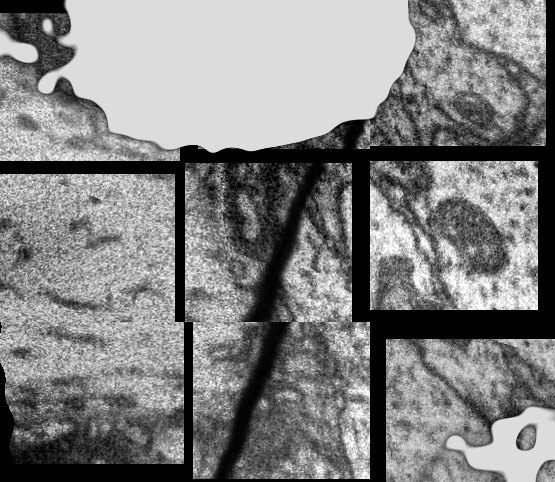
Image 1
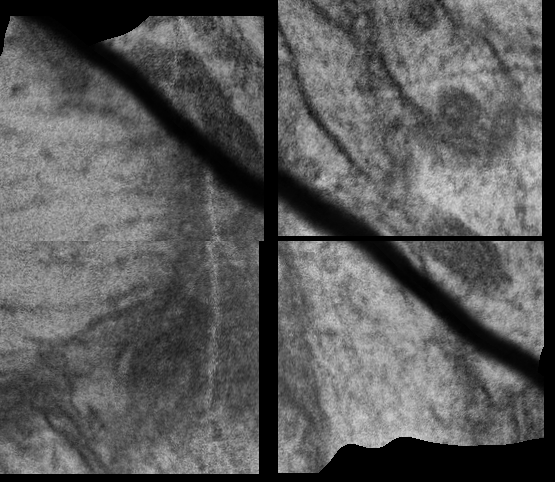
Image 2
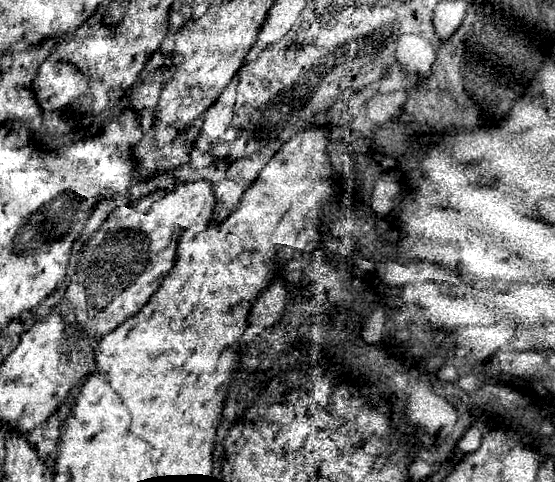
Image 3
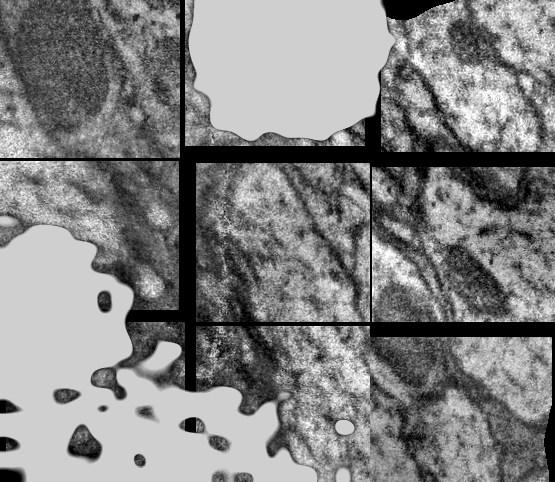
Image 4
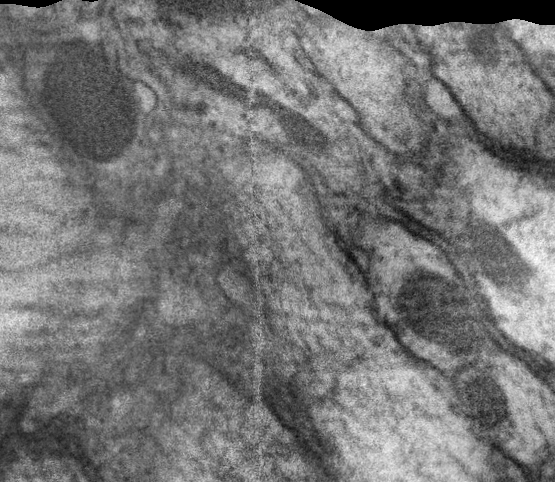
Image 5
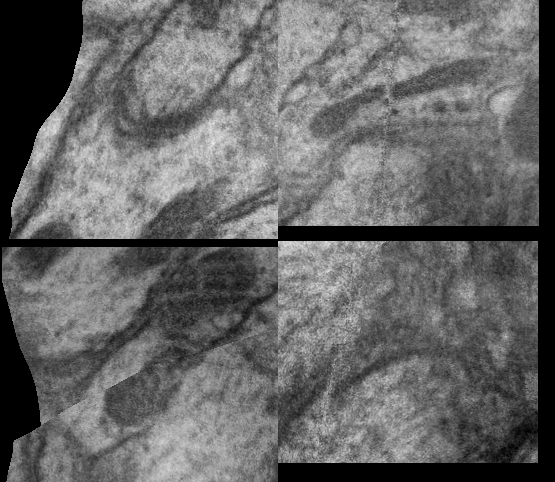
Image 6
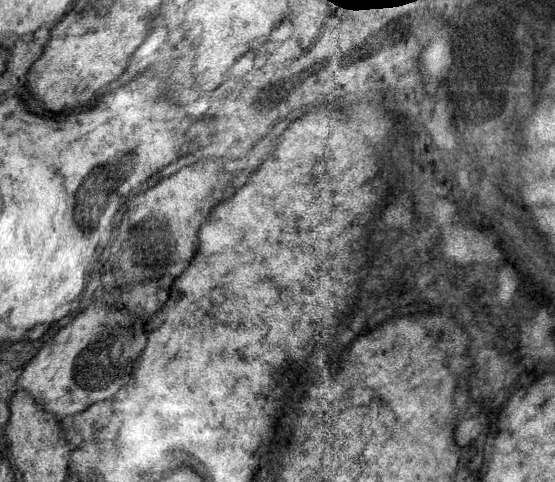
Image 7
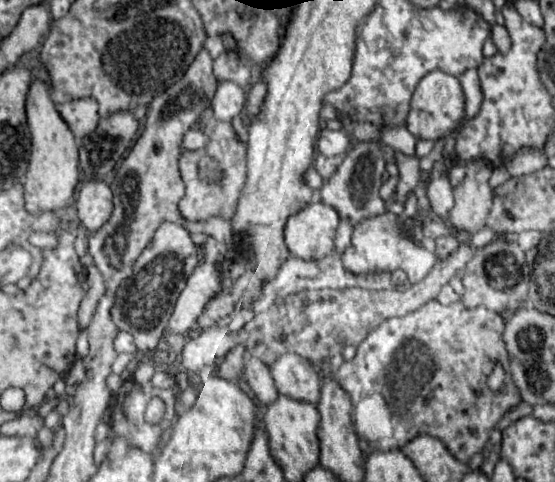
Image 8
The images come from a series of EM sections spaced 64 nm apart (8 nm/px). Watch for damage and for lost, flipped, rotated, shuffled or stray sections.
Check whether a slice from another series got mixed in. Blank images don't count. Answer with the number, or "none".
8

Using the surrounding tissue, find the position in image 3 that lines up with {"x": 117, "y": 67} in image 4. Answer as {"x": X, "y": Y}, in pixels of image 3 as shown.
{"x": 451, "y": 53}

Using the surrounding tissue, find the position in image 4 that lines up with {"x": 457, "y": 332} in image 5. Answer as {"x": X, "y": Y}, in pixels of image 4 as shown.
{"x": 411, "y": 354}

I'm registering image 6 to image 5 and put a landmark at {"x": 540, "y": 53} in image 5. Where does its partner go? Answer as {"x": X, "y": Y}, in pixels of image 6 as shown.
{"x": 144, "y": 19}

